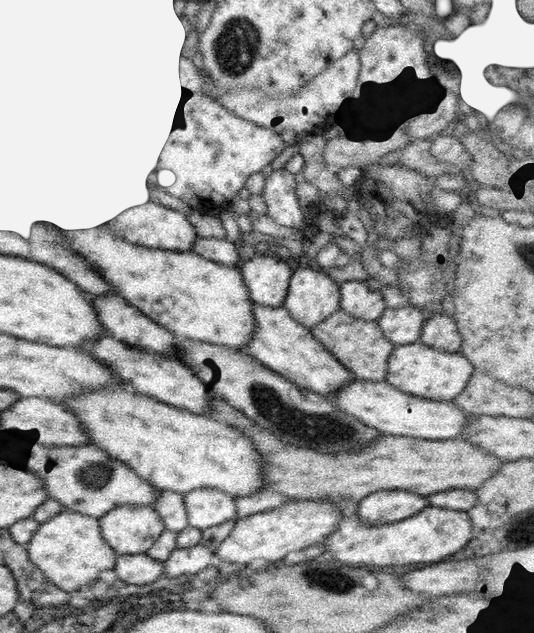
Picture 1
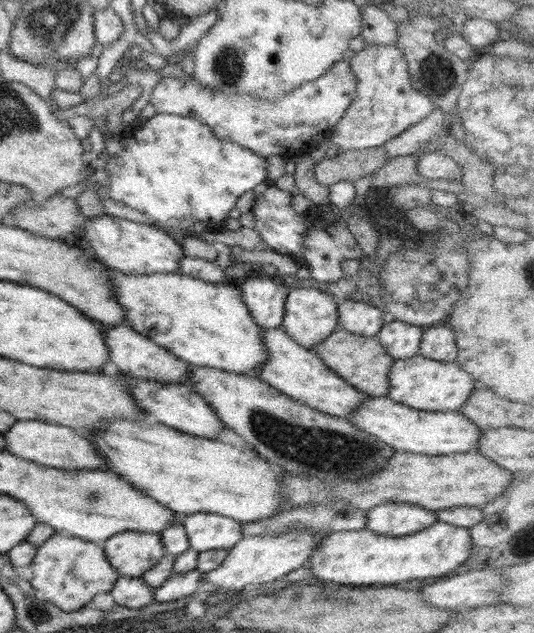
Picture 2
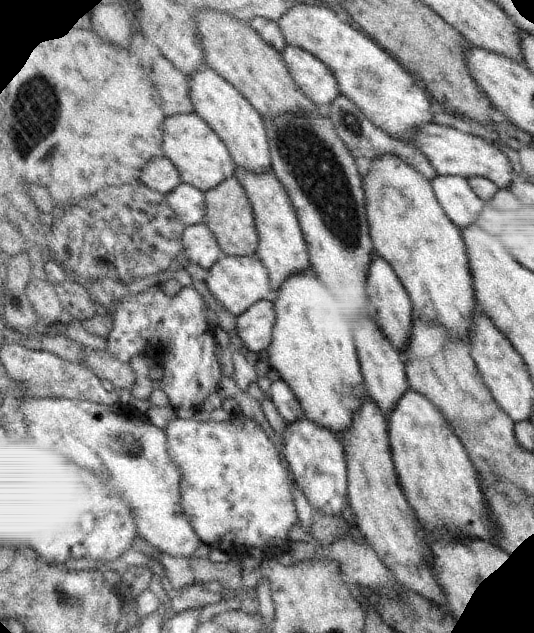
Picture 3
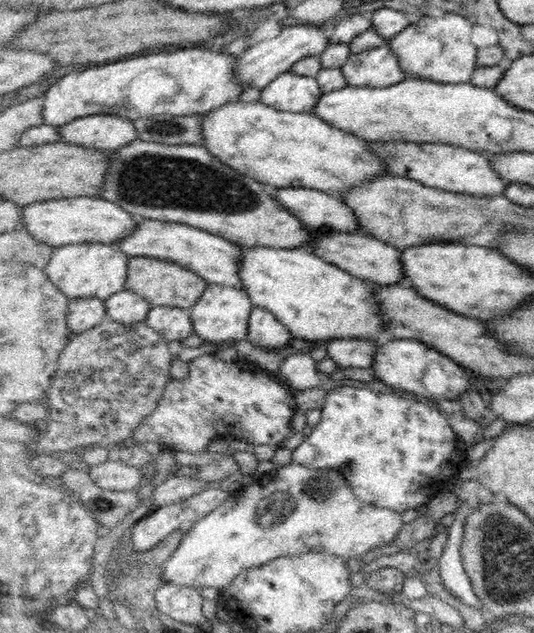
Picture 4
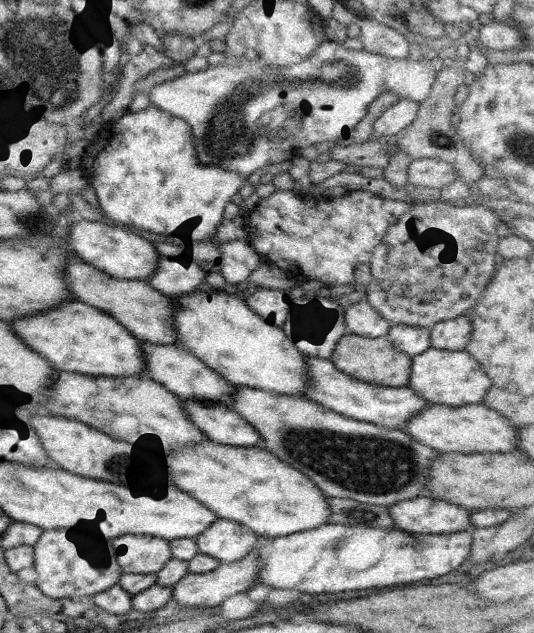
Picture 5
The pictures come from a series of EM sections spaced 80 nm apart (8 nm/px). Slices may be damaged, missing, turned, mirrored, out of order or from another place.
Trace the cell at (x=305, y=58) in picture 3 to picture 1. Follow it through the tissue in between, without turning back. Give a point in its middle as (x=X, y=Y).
(x=386, y=507)

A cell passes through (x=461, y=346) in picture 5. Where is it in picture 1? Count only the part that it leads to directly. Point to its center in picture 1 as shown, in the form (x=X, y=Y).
(x=441, y=333)

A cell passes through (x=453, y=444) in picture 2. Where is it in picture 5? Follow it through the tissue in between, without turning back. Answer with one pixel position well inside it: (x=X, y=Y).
(x=462, y=429)

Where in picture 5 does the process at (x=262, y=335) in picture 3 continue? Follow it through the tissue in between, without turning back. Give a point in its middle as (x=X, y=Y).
(x=272, y=305)

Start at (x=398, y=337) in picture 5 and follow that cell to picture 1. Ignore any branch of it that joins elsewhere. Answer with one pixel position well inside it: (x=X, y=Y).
(x=403, y=325)

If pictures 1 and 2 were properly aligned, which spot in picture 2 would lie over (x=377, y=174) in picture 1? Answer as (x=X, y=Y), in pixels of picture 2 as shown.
(x=369, y=190)

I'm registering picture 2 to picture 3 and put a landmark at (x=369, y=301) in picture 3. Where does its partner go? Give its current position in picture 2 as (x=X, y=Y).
(x=207, y=400)

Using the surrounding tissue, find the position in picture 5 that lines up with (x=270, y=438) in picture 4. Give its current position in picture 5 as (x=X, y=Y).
(x=275, y=195)

